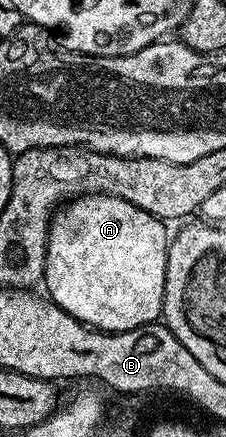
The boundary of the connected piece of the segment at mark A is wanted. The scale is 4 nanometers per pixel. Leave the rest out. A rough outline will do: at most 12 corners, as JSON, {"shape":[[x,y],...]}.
{"shape":[[87,193],[49,223],[48,300],[126,333],[162,316],[171,233]]}

